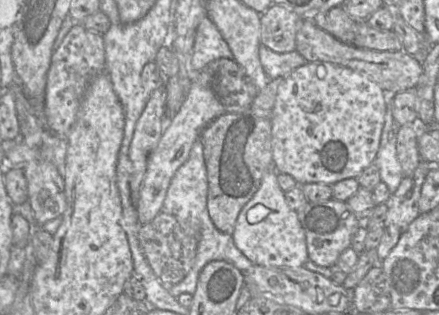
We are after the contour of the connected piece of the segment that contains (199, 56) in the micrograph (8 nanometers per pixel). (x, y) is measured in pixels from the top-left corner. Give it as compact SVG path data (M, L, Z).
M205 16L197 28L191 68L199 73L211 61L219 58L233 59L233 53L214 22Z

